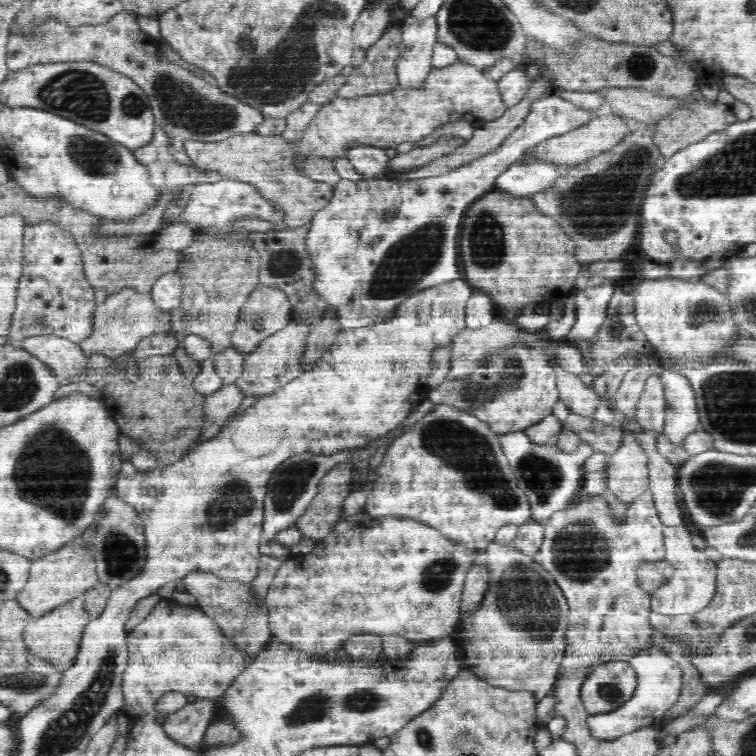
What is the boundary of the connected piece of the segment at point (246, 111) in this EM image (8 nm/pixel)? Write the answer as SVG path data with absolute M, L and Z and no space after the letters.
M131 9L118 12L102 26L83 28L74 35L57 24L48 24L44 38L39 42L10 39L9 46L5 60L9 73L40 63L94 60L130 76L150 98L156 129L160 128L172 141L220 142L235 134L252 133L266 118L256 106L224 92L216 82L204 80L202 76L198 77L198 74L158 56L156 40L147 37L140 29L139 15Z

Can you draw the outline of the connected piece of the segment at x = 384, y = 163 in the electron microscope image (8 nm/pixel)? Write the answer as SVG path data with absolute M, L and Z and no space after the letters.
M354 147L348 152L347 158L364 178L387 178L388 174L393 172L391 168L393 159L389 158L388 154L381 148Z

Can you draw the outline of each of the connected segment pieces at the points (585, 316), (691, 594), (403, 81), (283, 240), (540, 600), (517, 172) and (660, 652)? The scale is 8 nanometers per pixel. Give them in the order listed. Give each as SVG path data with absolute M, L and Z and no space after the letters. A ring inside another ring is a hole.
M598 280L591 283L590 288L582 290L577 296L577 321L575 327L567 334L569 342L578 338L590 341L600 322L606 317L606 308L614 288L610 283L601 284ZM598 286L598 288L594 288Z
M664 526L664 544L666 548L665 560L673 567L672 578L651 593L651 610L665 616L683 615L702 610L716 592L717 563L710 562L702 550L694 548L690 542L690 532L686 526Z
M411 10L402 22L405 55L397 62L399 84L423 89L433 67L433 48L439 38L437 14L415 16Z
M308 222L298 228L252 231L251 237L256 242L256 250L260 252L259 282L266 286L277 286L288 295L293 310L292 319L311 321L315 326L330 304L314 286L317 274L313 267L314 261L309 255L307 239L310 227L311 223Z
M490 543L483 564L488 569L488 590L476 612L466 612L458 618L452 632L454 644L460 648L464 668L488 684L510 689L531 689L542 700L552 689L559 668L544 668L534 650L510 650L526 640L558 640L566 638L569 626L569 604L563 589L551 572L535 558L502 543Z
M524 161L510 165L494 180L493 191L506 193L513 197L529 197L552 184L562 168L548 163L526 163Z
M646 645L632 654L626 660L634 673L636 673L636 690L618 709L612 712L603 712L589 715L586 718L587 726L592 736L614 742L618 737L642 727L650 726L654 718L661 717L664 712L675 704L680 696L683 680L678 663L663 649Z

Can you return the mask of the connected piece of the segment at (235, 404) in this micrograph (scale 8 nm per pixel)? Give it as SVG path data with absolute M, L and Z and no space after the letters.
M235 382L224 385L207 400L208 420L223 426L228 421L228 417L242 406L246 396L247 393Z

